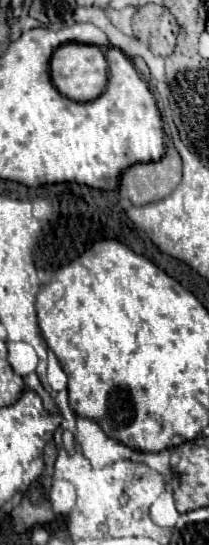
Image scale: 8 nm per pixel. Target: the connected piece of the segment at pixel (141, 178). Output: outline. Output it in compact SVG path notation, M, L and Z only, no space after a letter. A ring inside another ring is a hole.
M173 145L167 155L153 163L137 163L121 175L119 193L133 205L153 203L165 199L181 181L181 157Z

